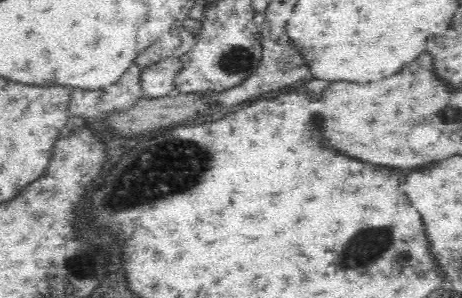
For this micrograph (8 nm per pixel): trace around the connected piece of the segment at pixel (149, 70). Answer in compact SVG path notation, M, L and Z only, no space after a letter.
M178 55L162 58L160 61L142 69L140 74L140 93L146 99L165 97L174 88L174 76L180 70Z

